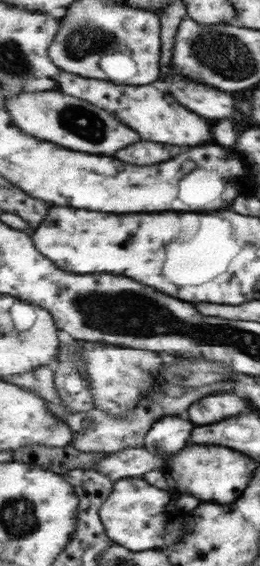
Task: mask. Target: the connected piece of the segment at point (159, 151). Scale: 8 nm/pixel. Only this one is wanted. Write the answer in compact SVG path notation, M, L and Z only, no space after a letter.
M140 141L136 145L130 145L130 147L122 149L122 153L116 153L116 157L126 161L126 163L132 163L132 165L152 165L152 163L168 161L168 159L184 153L184 151L186 151L186 147Z

